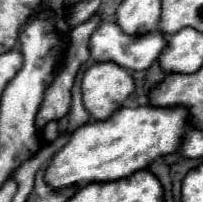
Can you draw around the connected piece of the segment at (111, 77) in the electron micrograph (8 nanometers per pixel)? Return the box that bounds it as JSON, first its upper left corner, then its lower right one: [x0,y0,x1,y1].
[83,62,135,120]

